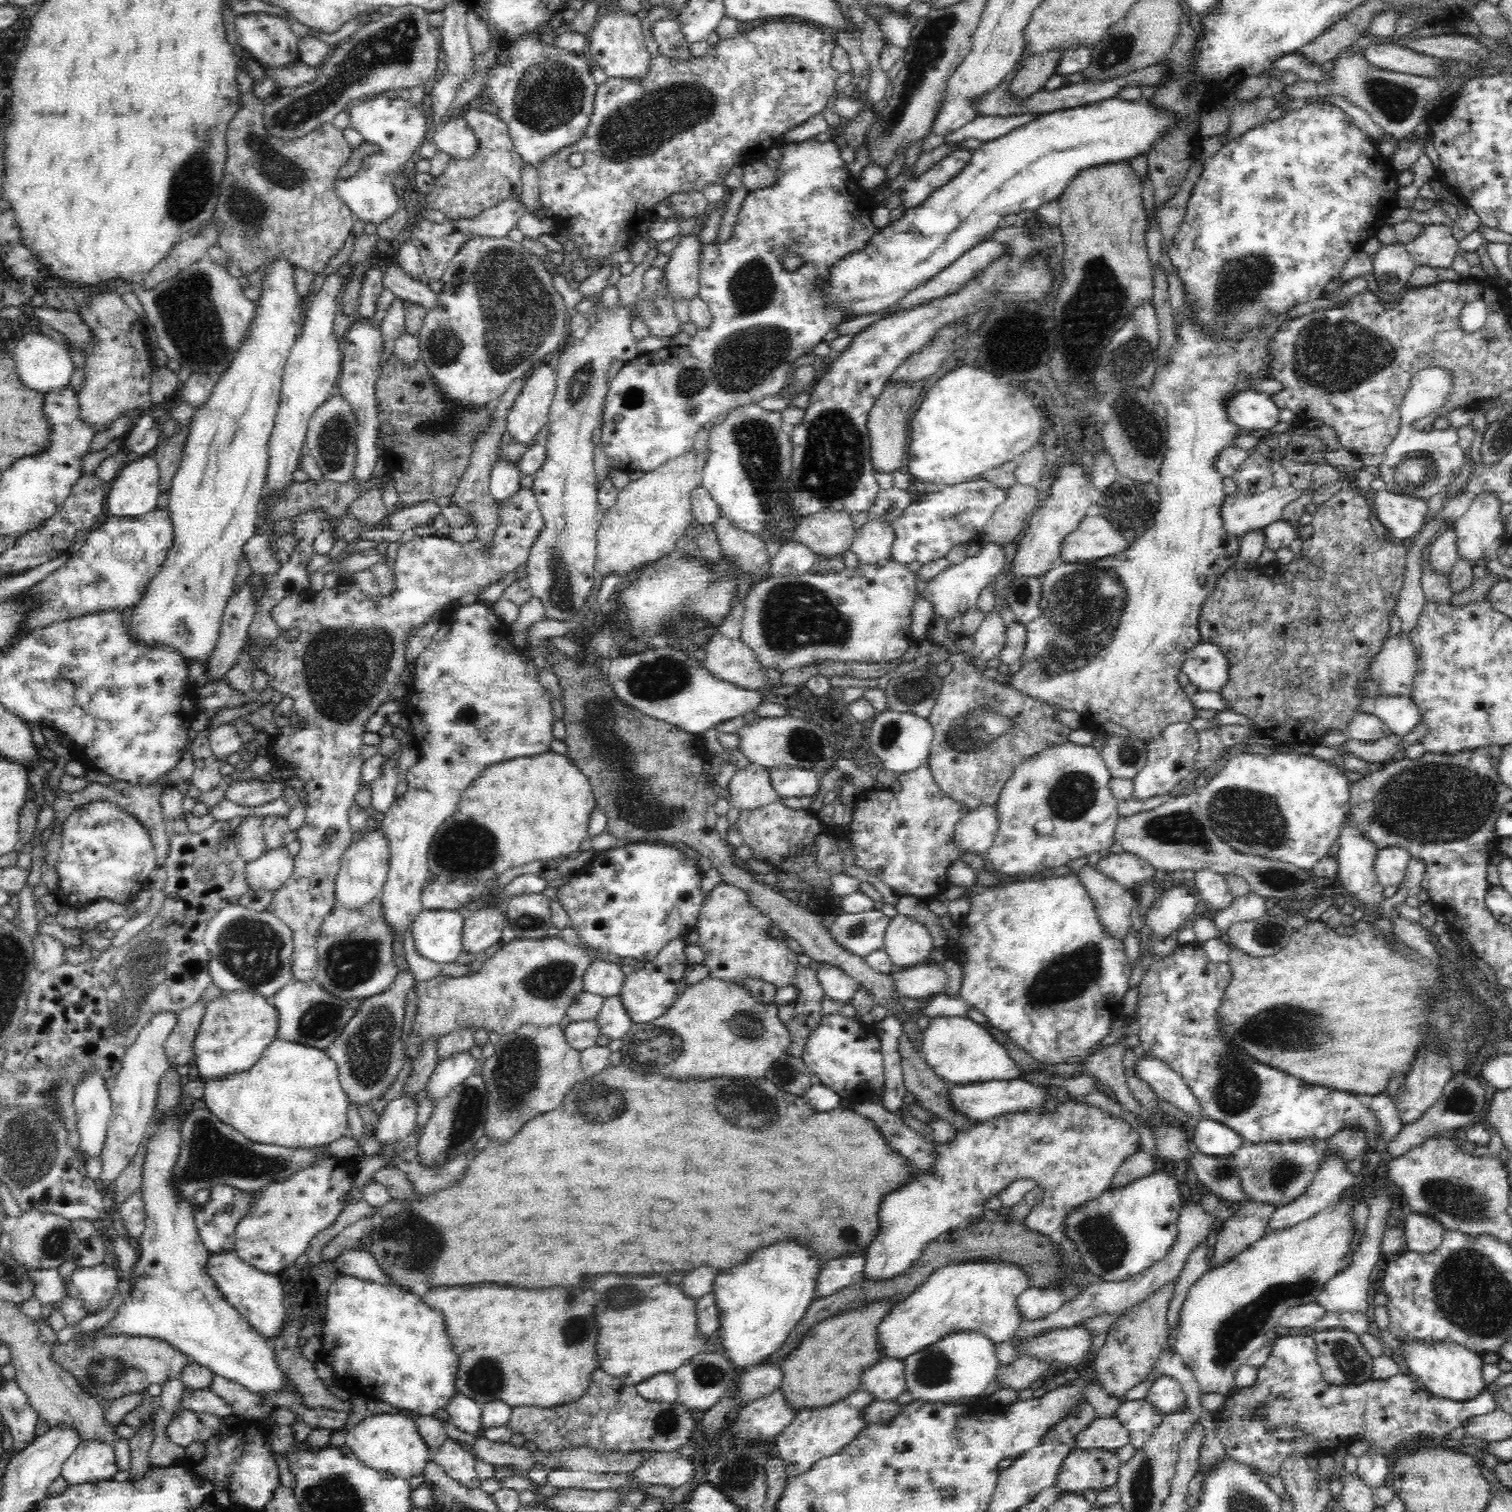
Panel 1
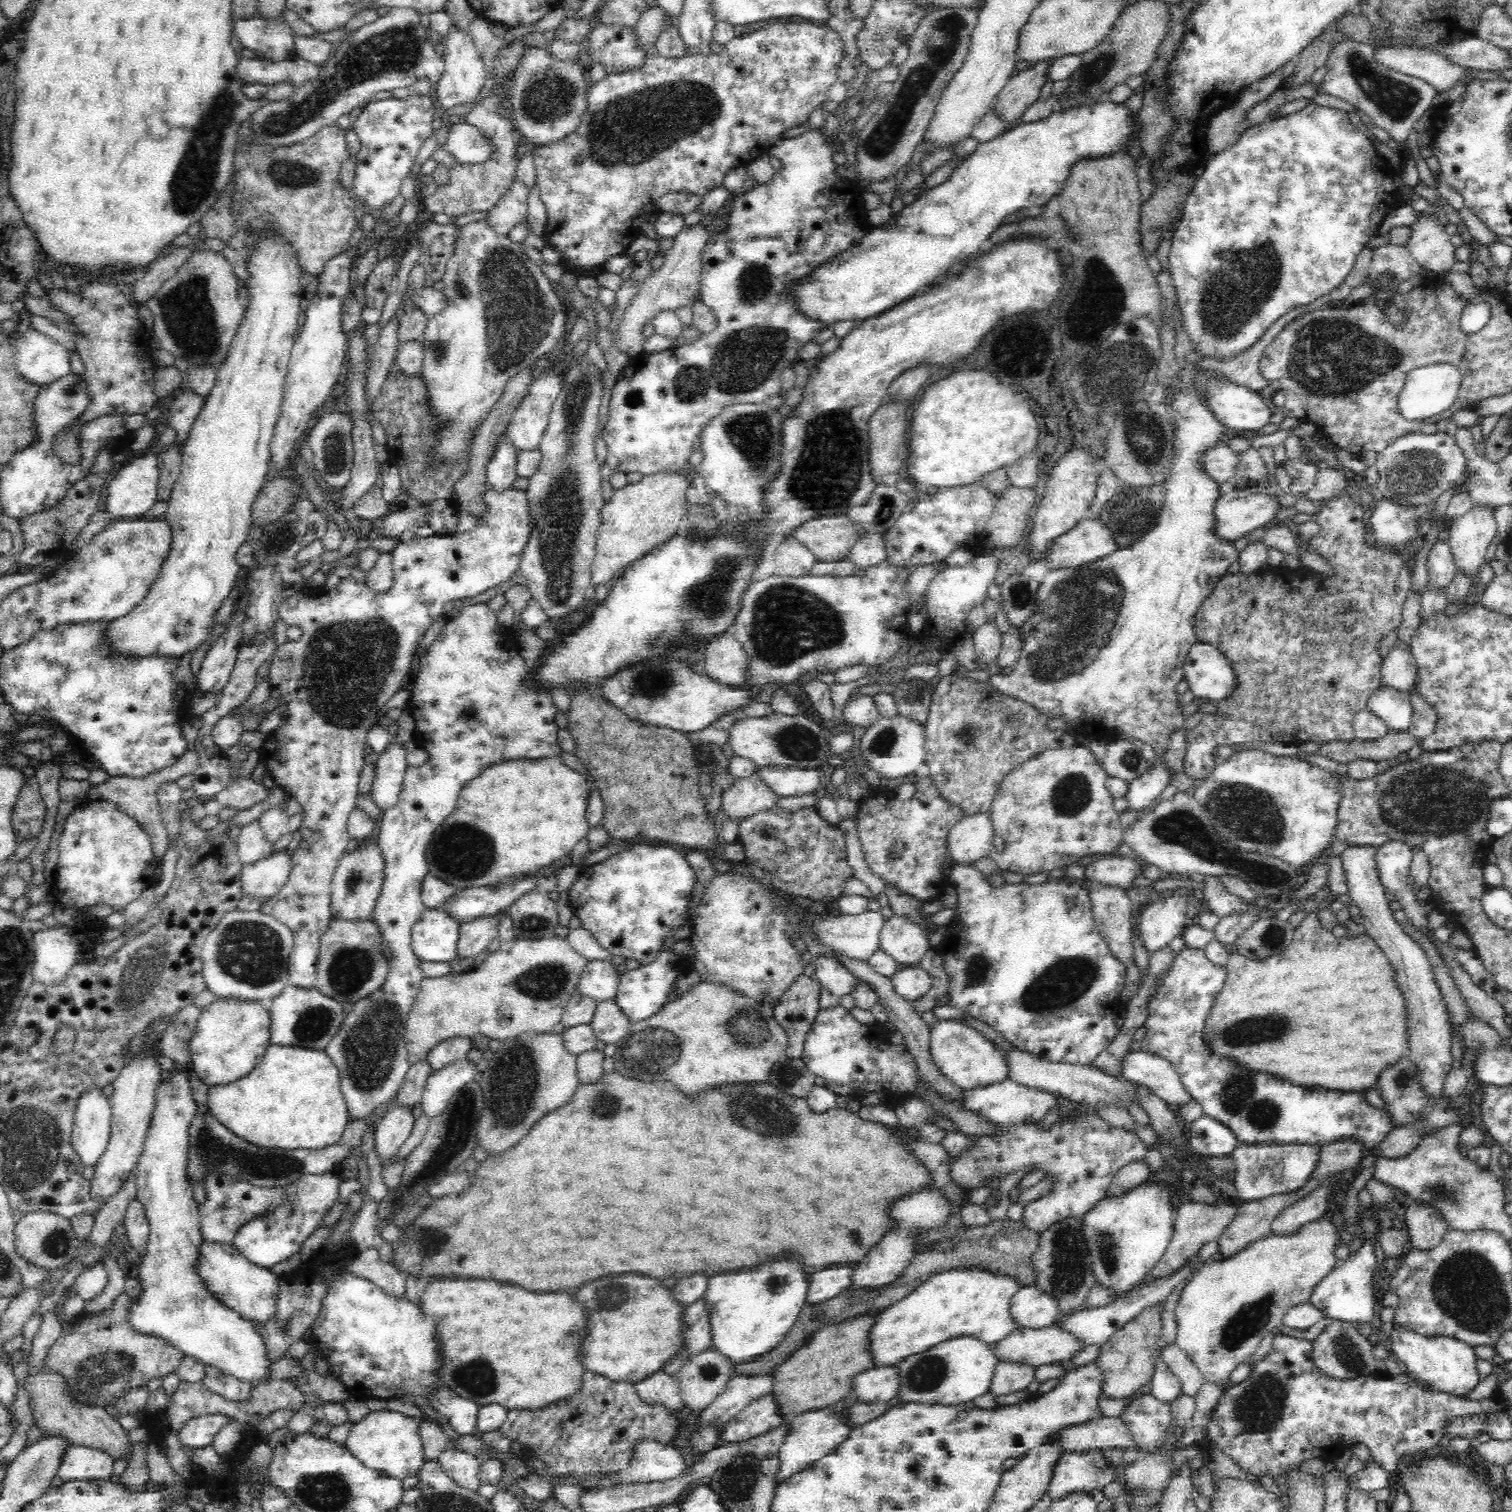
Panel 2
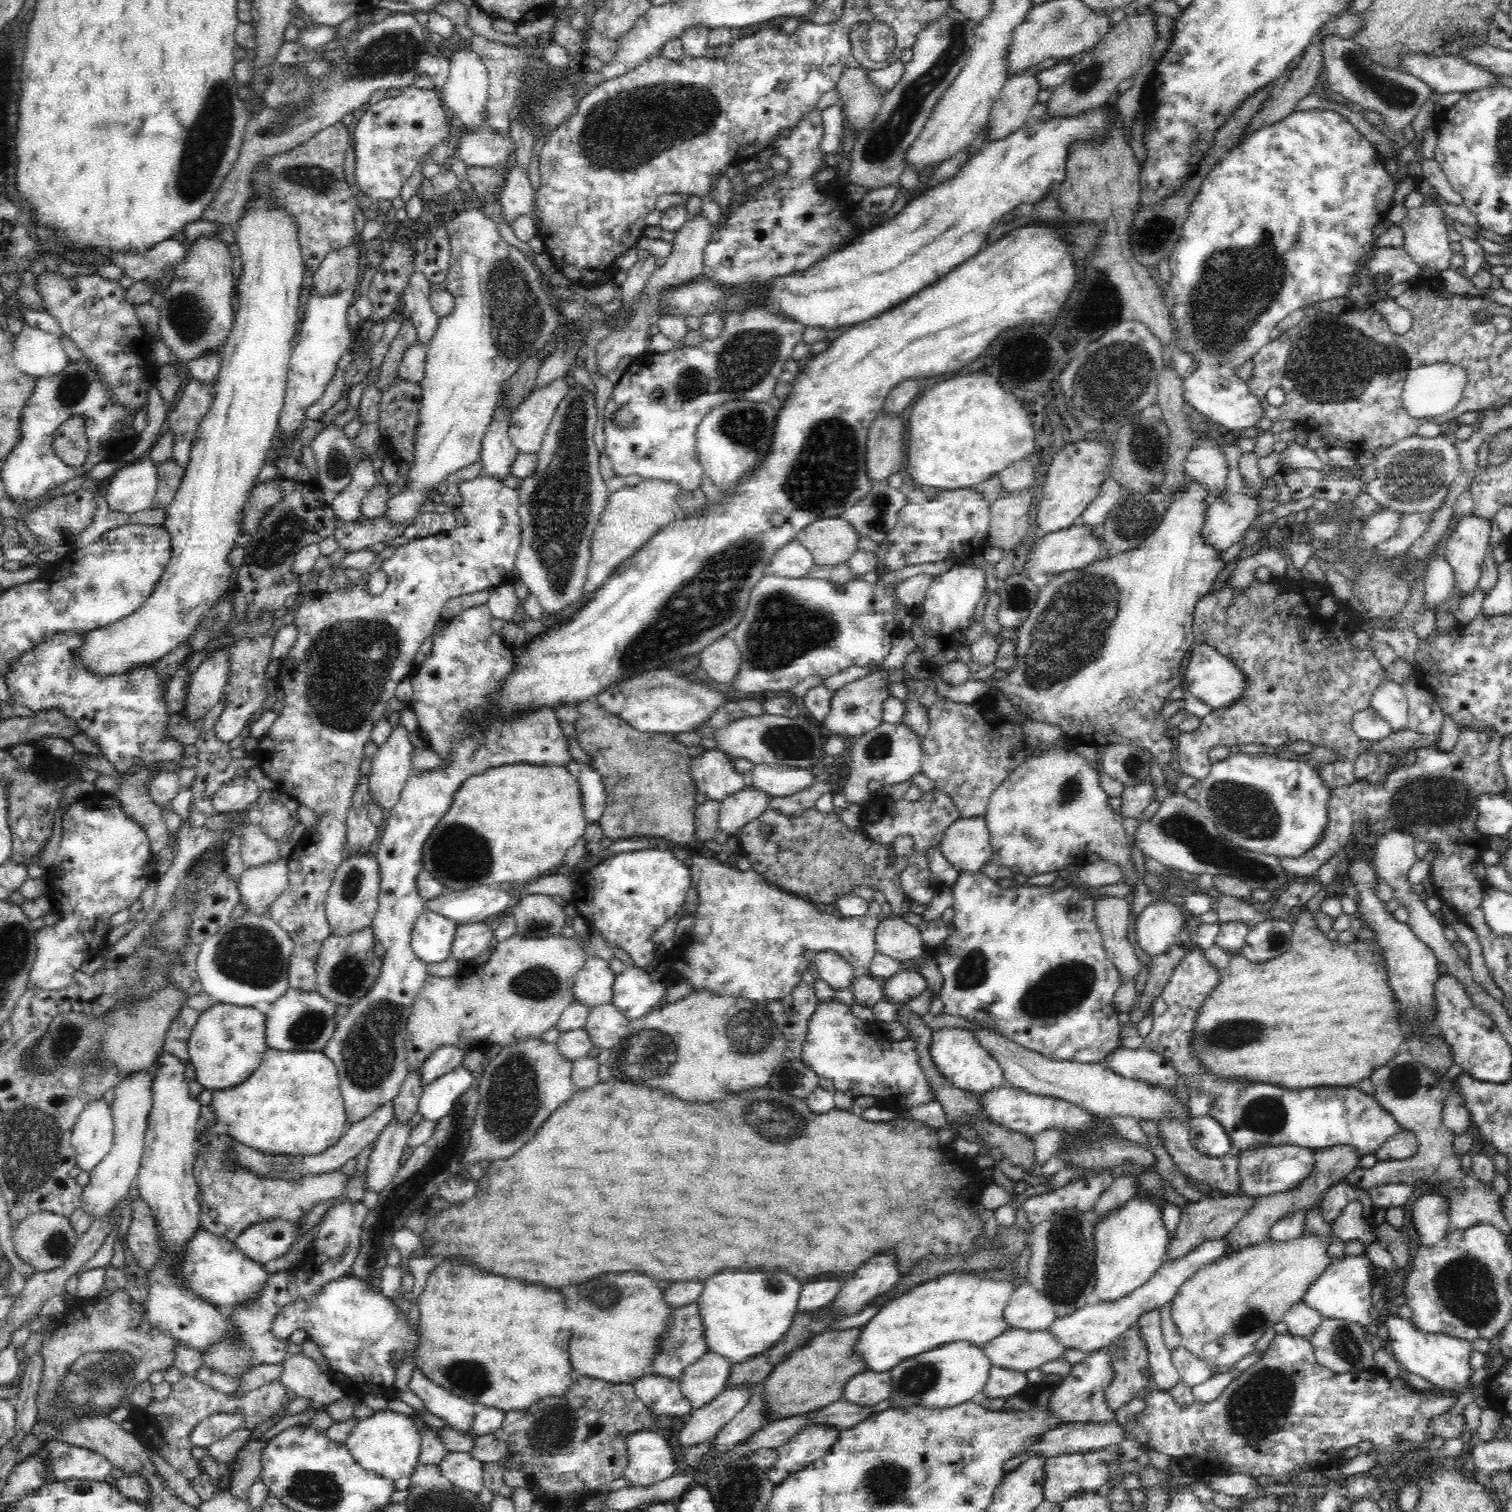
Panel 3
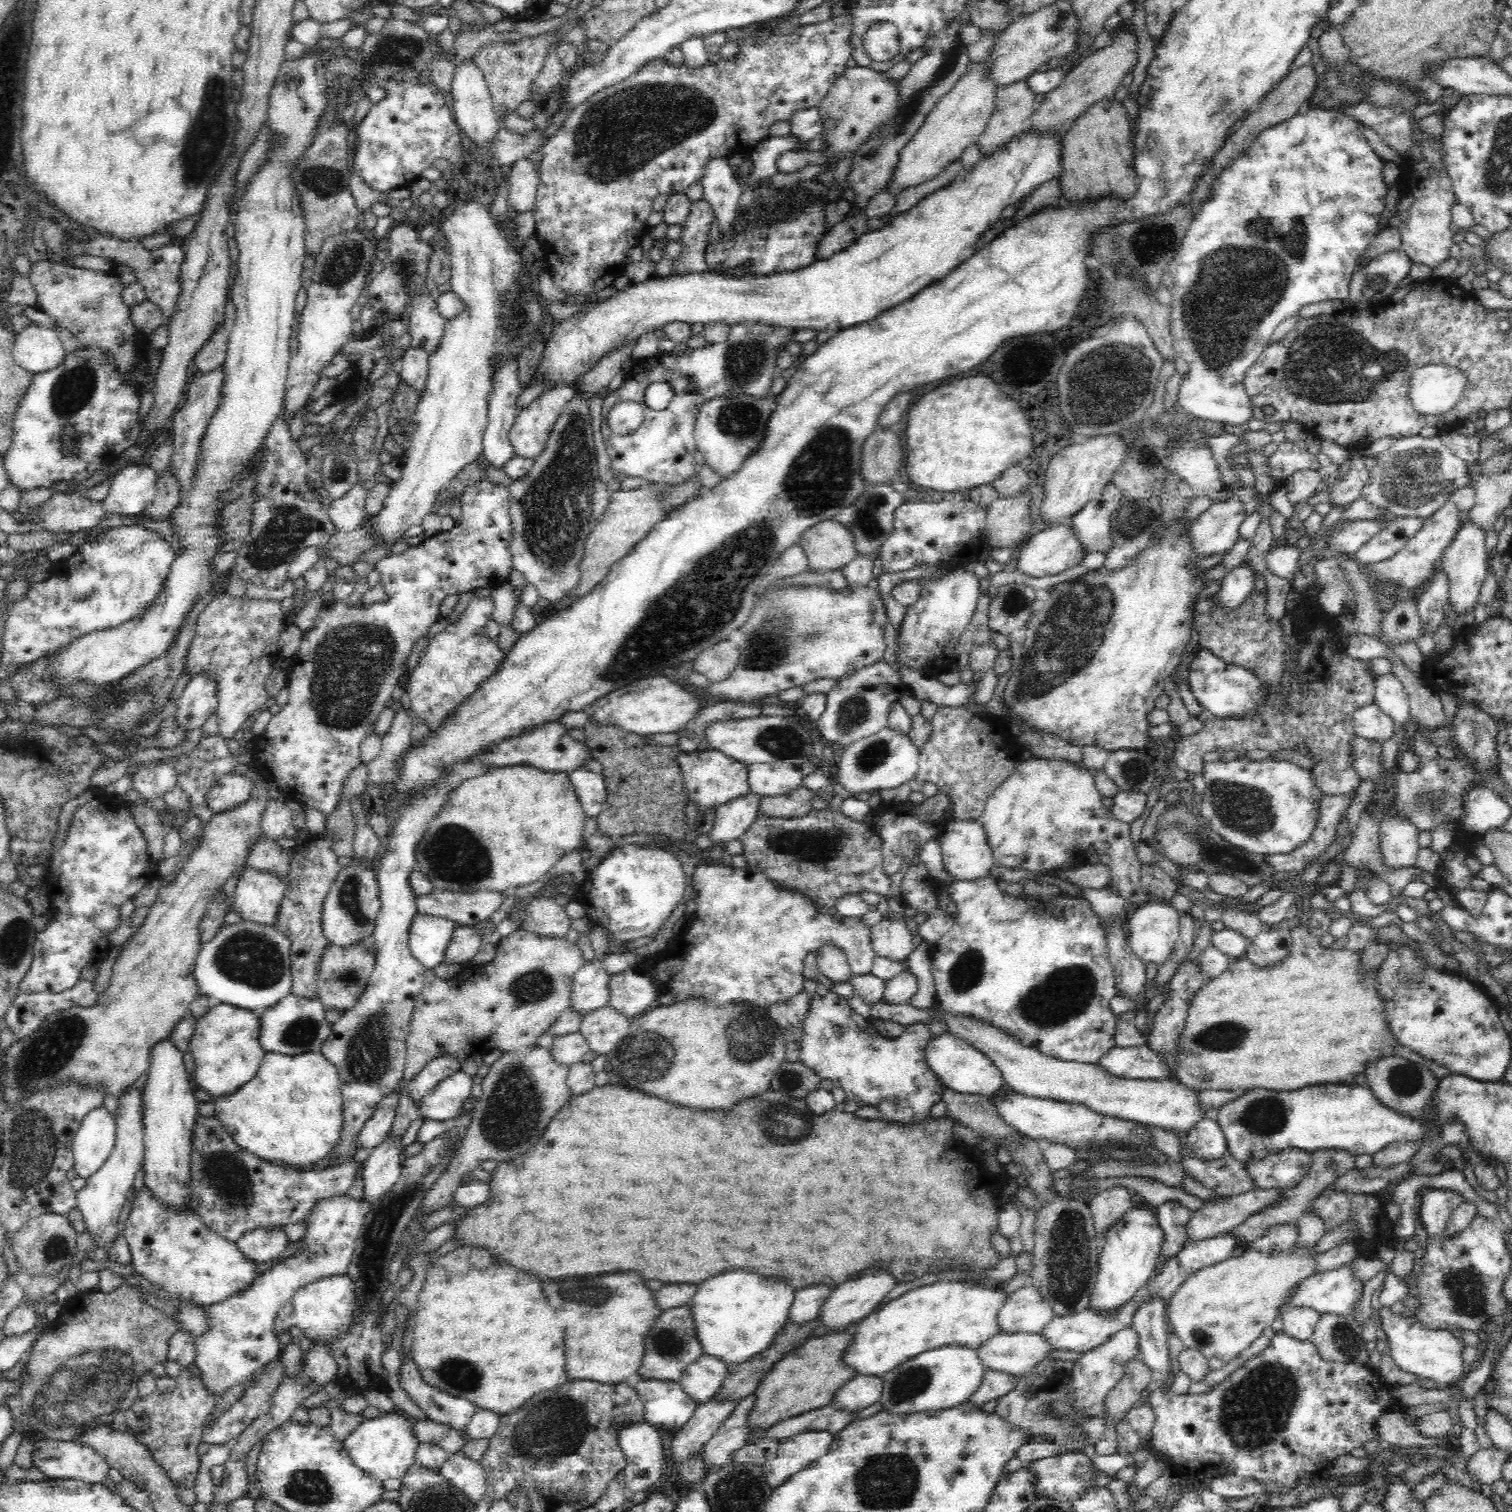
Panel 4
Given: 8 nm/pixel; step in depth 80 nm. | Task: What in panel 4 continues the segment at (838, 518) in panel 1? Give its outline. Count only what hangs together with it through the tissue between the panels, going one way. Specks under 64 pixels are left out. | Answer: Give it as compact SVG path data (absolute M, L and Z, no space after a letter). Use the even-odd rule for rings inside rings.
M832 519L805 530L798 544L808 559L806 570L816 573L842 570L857 556L852 533Z

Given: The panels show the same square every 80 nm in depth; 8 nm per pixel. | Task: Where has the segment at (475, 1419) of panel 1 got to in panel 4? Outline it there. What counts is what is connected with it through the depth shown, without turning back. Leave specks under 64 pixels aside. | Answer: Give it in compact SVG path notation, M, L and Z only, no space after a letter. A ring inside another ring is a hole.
M402 1346L400 1353L401 1366L398 1370L398 1382L405 1390L406 1394L416 1402L416 1406L424 1412L426 1420L436 1422L442 1425L446 1425L453 1430L463 1432L464 1428L468 1425L468 1422L473 1418L473 1414L476 1412L477 1406L472 1404L466 1398L460 1398L444 1391L428 1385L422 1377L420 1377L418 1368L412 1359L411 1353L408 1357L403 1355Z

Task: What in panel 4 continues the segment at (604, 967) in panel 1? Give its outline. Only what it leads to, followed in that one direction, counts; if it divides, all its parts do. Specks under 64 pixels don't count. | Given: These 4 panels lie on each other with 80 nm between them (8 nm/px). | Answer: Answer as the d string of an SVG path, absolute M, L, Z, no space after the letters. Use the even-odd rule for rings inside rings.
M601 960L585 962L574 974L570 992L570 1009L585 1016L609 1004L608 980Z

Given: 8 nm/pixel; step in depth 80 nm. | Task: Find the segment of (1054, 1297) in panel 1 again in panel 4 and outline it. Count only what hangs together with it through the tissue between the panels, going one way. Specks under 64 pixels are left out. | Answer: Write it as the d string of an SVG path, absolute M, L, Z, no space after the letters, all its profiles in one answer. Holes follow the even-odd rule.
M1028 1283L1007 1298L997 1322L1004 1334L1039 1334L1054 1316L1050 1304Z

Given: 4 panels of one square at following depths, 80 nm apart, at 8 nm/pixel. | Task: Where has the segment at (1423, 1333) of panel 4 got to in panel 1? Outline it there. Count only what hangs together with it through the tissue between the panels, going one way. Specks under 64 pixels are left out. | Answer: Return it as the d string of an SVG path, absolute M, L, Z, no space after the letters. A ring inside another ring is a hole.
M1399 1340L1401 1351L1396 1354L1408 1365L1409 1375L1424 1384L1428 1394L1442 1399L1458 1400L1461 1403L1475 1399L1485 1386L1482 1379L1482 1360L1462 1344L1452 1342L1405 1342Z

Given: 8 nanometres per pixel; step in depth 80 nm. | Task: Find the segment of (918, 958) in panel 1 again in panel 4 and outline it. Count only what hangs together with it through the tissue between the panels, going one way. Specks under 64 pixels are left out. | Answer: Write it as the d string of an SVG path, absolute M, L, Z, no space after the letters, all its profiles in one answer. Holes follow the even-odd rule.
M886 917L870 927L870 938L877 957L887 957L897 961L906 959L917 943L905 923L892 921Z

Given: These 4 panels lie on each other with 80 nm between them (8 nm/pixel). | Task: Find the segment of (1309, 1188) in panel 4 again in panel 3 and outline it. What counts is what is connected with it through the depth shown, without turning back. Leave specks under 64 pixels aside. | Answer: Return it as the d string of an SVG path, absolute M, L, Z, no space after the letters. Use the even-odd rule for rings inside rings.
M1338 1145L1314 1151L1314 1168L1300 1185L1286 1192L1260 1197L1257 1203L1245 1214L1245 1217L1223 1237L1227 1242L1230 1253L1266 1241L1270 1227L1275 1222L1294 1213L1306 1212L1306 1210L1315 1206L1319 1202L1322 1193L1332 1185L1340 1183L1346 1174L1350 1174L1356 1168L1361 1158L1361 1154L1348 1145Z

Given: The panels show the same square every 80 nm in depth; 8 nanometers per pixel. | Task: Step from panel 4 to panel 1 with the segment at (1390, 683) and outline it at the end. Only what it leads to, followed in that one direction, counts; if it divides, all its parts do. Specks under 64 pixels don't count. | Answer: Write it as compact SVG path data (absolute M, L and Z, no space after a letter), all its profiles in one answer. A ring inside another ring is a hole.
M1409 696L1365 697L1359 706L1361 712L1377 716L1398 736L1405 736L1419 720L1419 708Z

